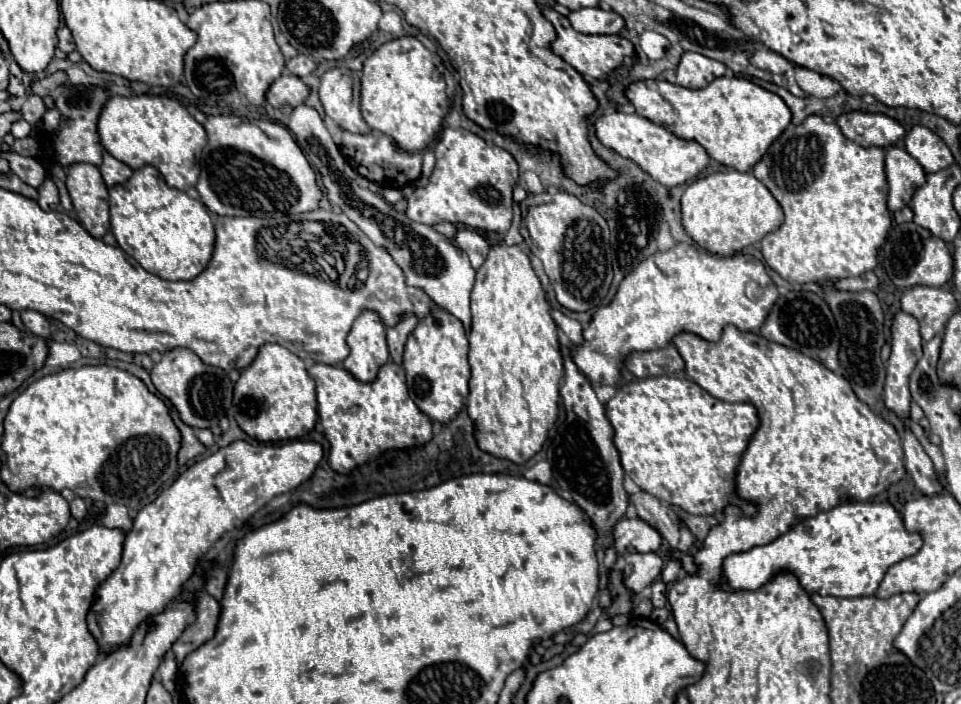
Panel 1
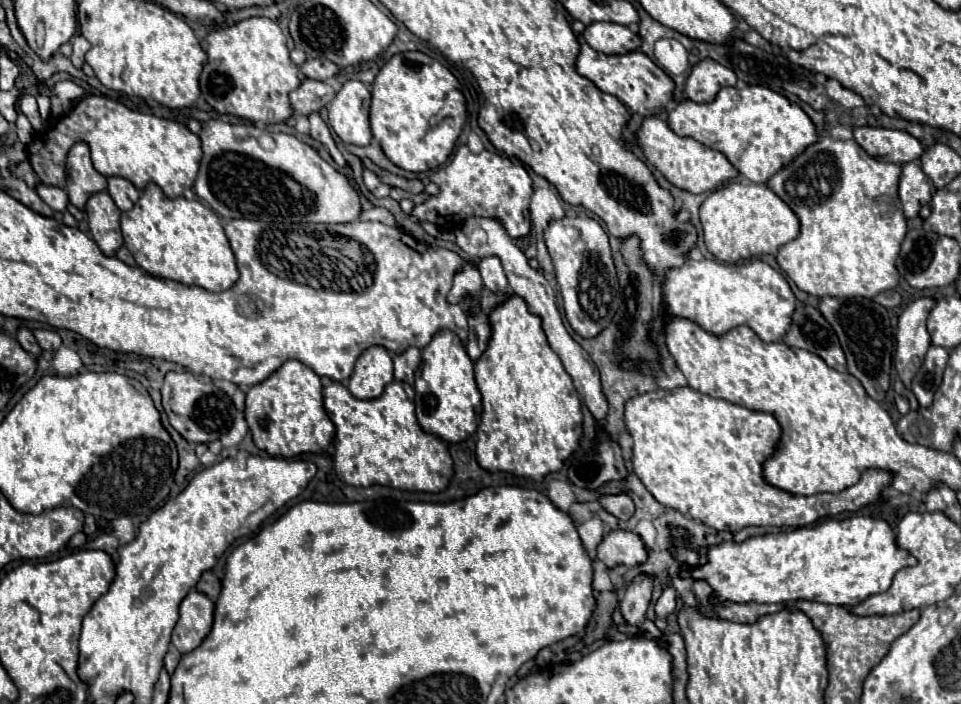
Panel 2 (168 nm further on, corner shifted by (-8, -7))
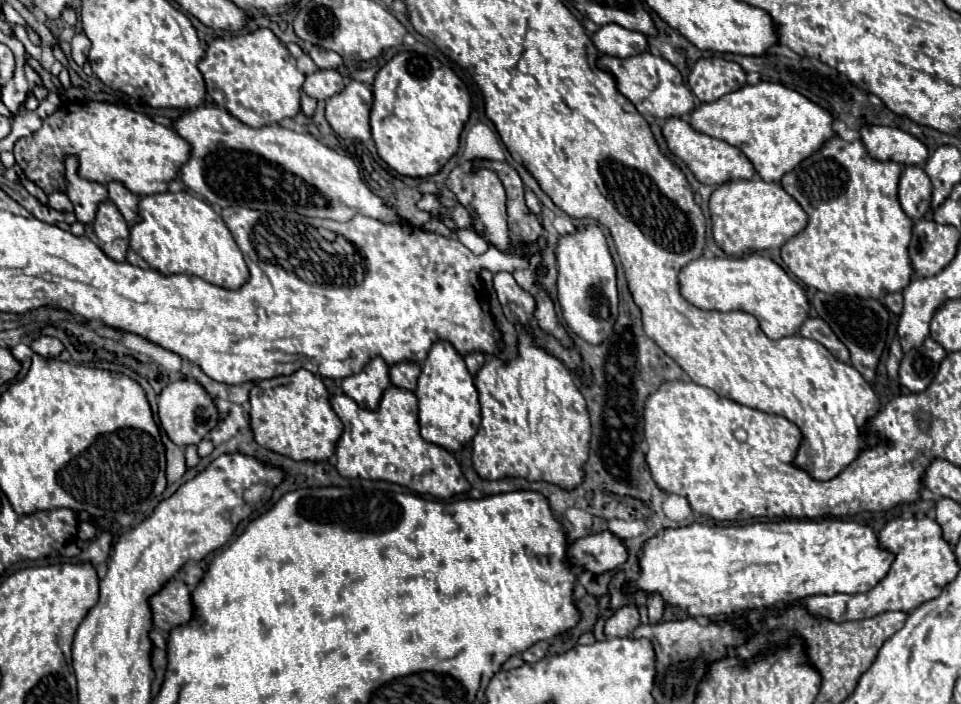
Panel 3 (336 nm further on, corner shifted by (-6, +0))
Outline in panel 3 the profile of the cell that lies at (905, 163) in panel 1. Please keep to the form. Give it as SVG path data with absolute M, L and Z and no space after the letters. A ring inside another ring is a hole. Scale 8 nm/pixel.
M904 166L904 172L900 176L898 184L898 198L902 204L902 210L912 218L920 220L928 212L928 200L932 194L930 178L926 176L922 166Z

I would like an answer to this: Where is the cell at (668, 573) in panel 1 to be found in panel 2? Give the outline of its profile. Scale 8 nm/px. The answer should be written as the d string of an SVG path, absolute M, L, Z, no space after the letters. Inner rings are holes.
M668 587L660 595L660 599L656 601L656 607L654 607L656 609L656 617L658 619L666 619L674 611L674 607L676 607L676 591L674 591L674 587Z

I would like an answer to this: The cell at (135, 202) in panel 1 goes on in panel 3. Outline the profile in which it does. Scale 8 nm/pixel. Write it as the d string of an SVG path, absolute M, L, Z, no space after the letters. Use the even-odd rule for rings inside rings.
M190 192L142 196L140 222L130 226L130 248L162 274L192 274L210 284L234 290L248 280L248 268L224 220L212 206Z

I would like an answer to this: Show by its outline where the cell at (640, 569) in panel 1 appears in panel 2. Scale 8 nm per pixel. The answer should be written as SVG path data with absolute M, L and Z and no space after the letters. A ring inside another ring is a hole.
M640 575L624 593L624 599L620 603L620 611L622 611L622 617L626 621L626 625L642 625L642 621L646 619L646 609L648 609L648 603L652 599L652 583L654 579L652 577L644 577Z

